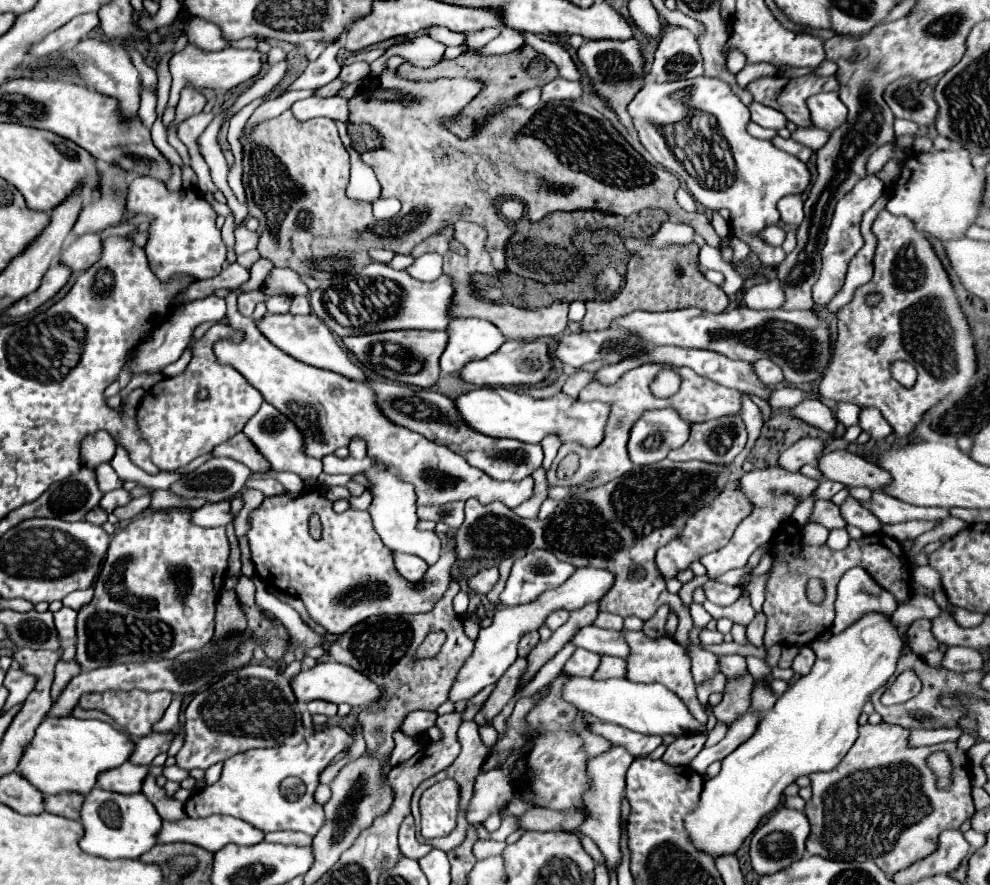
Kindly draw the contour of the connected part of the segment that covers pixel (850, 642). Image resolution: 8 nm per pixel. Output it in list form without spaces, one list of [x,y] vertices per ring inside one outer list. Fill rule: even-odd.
[[[868,614],[852,624],[848,630],[834,634],[832,640],[814,640],[810,646],[816,652],[816,664],[812,672],[798,678],[776,700],[774,708],[766,712],[766,718],[762,716],[754,736],[722,760],[720,774],[706,780],[700,794],[700,804],[684,818],[684,830],[688,832],[688,838],[698,848],[698,852],[710,854],[712,858],[736,854],[744,840],[756,830],[760,820],[782,804],[780,800],[786,786],[794,784],[800,776],[834,770],[842,762],[844,754],[848,754],[858,738],[858,716],[862,714],[862,706],[870,698],[870,694],[894,674],[898,656],[904,648],[904,638],[898,634],[890,618]]]

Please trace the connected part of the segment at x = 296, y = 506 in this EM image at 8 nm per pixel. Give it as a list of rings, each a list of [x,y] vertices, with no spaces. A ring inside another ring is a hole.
[[[286,492],[282,496],[264,498],[264,502],[250,512],[250,522],[248,542],[256,576],[264,582],[266,570],[266,586],[274,586],[290,596],[298,594],[310,618],[330,634],[342,634],[352,624],[376,614],[420,614],[432,610],[436,600],[440,600],[442,592],[448,588],[448,572],[456,560],[450,542],[440,560],[430,566],[420,580],[424,586],[414,588],[394,568],[392,550],[376,536],[368,514],[352,508],[336,514],[332,502],[320,492]],[[310,514],[320,516],[320,540],[314,540],[308,534]],[[368,582],[376,584],[376,588],[366,588]]]

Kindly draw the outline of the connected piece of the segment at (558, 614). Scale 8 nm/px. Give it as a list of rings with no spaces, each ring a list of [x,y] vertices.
[[[556,610],[556,612],[552,612],[552,614],[548,616],[546,626],[550,626],[550,630],[554,632],[554,630],[560,628],[566,620],[568,620],[568,612],[566,612],[566,610]]]

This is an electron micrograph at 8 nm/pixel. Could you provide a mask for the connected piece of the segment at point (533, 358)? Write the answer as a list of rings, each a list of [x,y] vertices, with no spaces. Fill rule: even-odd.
[[[508,340],[500,352],[494,352],[492,356],[484,360],[476,360],[468,364],[462,370],[462,378],[474,386],[532,386],[550,376],[554,370],[554,362],[550,358],[548,346],[542,340]]]

